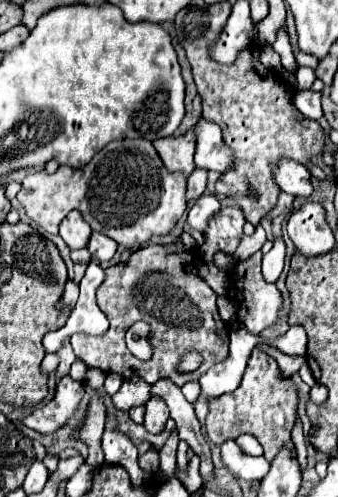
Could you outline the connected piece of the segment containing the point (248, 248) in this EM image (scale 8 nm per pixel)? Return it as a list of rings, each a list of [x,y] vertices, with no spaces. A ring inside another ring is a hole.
[[[258,225],[256,231],[254,231],[254,235],[250,235],[250,237],[244,235],[244,237],[242,237],[242,243],[240,243],[240,247],[236,249],[236,253],[234,253],[236,261],[238,261],[238,259],[246,259],[246,257],[250,257],[252,253],[260,251],[260,247],[264,245],[264,241],[266,241],[266,233],[264,233],[262,225]]]

